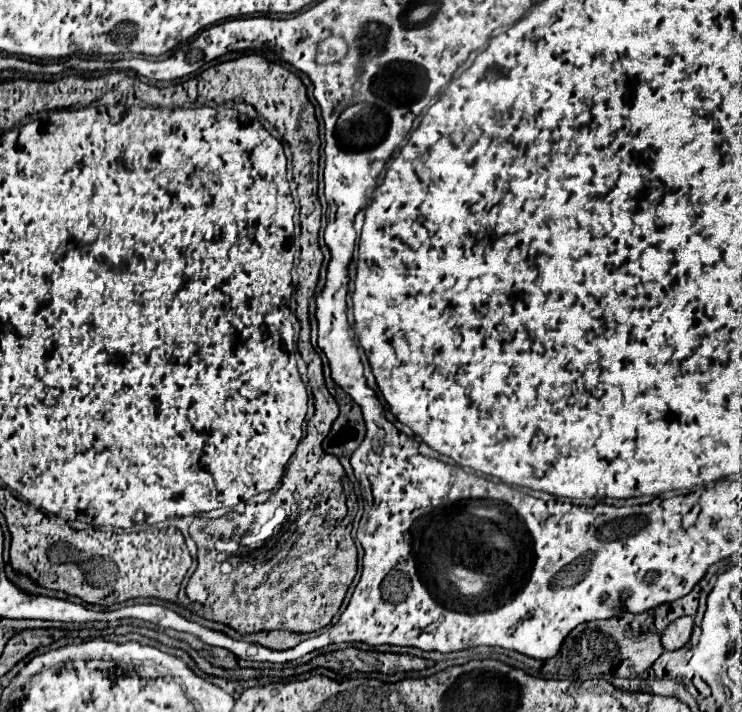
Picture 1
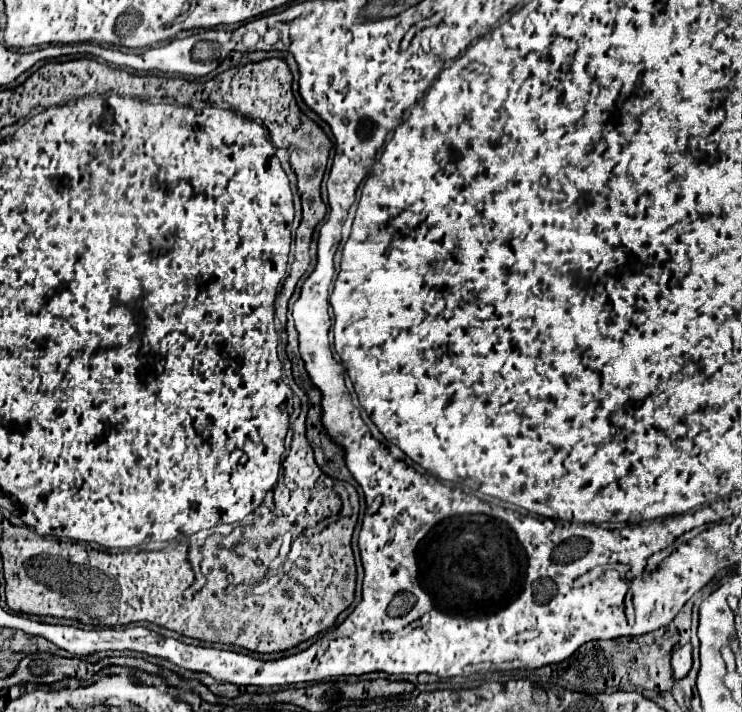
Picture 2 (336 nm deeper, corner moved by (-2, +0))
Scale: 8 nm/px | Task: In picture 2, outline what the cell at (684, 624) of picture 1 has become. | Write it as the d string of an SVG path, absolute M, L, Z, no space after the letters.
M685 644L683 648L679 648L673 658L671 658L671 664L673 664L673 674L677 680L685 678L687 672L691 670L691 644Z

